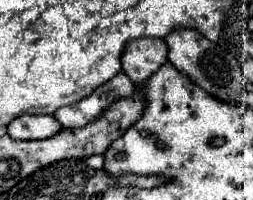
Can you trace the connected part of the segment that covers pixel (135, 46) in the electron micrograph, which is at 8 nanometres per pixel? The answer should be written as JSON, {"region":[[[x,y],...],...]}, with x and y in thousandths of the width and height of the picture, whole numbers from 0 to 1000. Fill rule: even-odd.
{"region":[[[561,185],[514,205],[482,265],[482,355],[538,415],[569,415],[664,305],[664,225],[625,185]]]}

